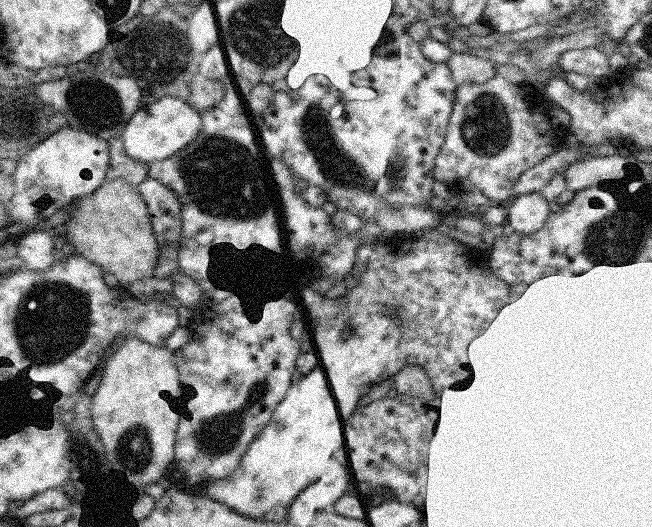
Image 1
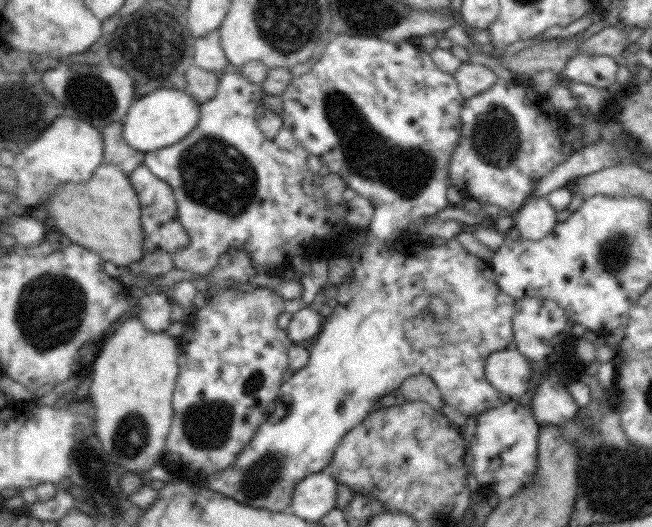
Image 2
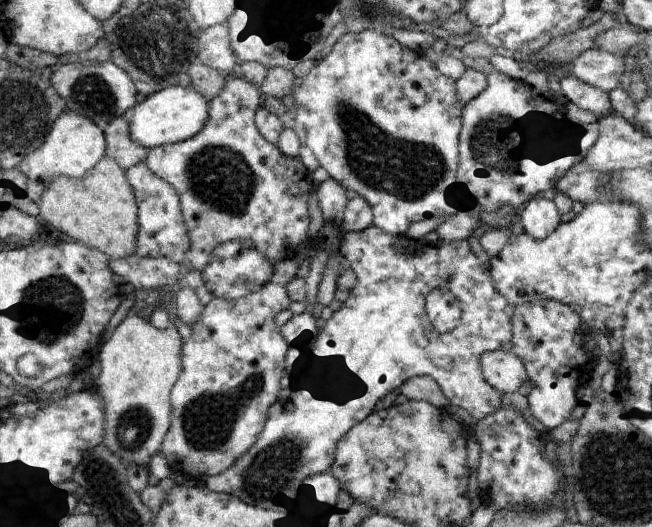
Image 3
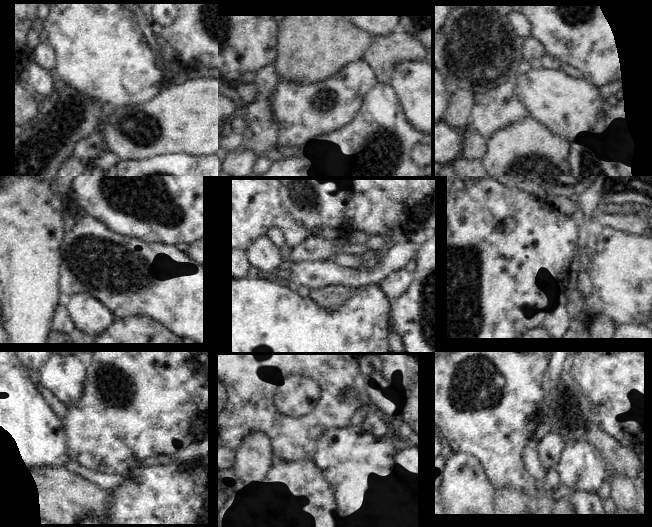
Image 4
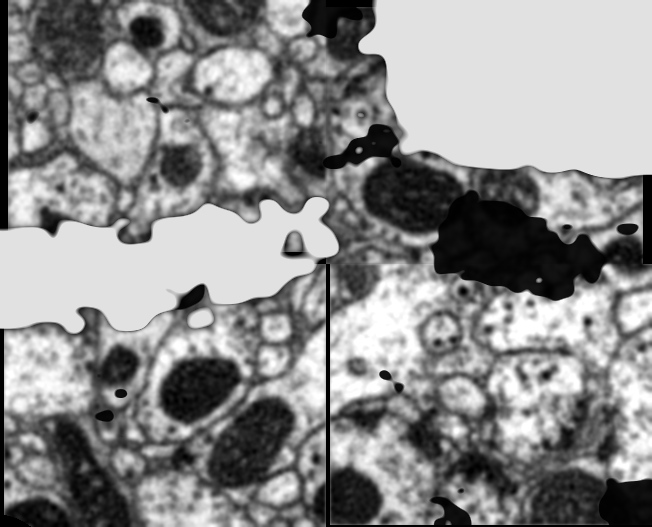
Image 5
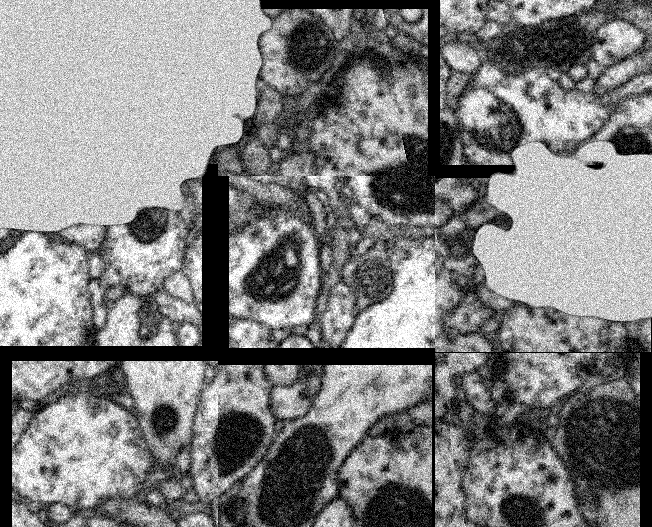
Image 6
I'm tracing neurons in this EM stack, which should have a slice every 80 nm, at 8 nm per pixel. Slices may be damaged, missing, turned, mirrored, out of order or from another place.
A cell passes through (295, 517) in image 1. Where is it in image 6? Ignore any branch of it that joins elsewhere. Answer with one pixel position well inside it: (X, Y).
(337, 521)

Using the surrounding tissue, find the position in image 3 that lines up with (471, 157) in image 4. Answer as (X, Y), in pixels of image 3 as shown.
(262, 78)

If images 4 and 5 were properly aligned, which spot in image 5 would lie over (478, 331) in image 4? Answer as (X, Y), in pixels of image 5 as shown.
(455, 185)

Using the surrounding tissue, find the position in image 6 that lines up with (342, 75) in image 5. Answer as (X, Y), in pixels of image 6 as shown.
(304, 90)

